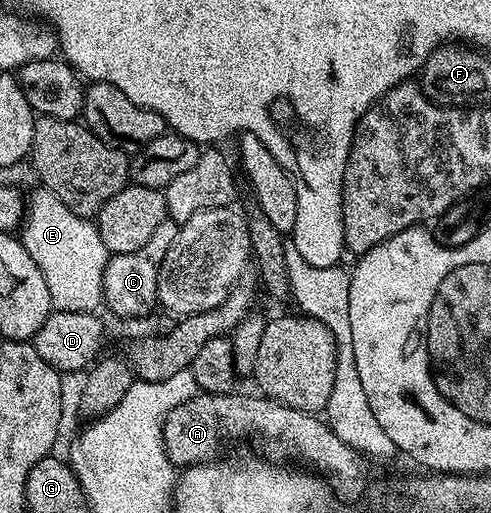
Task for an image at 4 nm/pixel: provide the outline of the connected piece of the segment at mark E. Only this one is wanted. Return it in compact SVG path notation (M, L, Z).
M38 187L34 198L25 206L25 220L20 226L22 246L32 255L44 283L48 283L50 304L60 311L92 313L103 304L104 269L111 253L100 239L100 231L93 220L76 215L64 207L54 192Z

